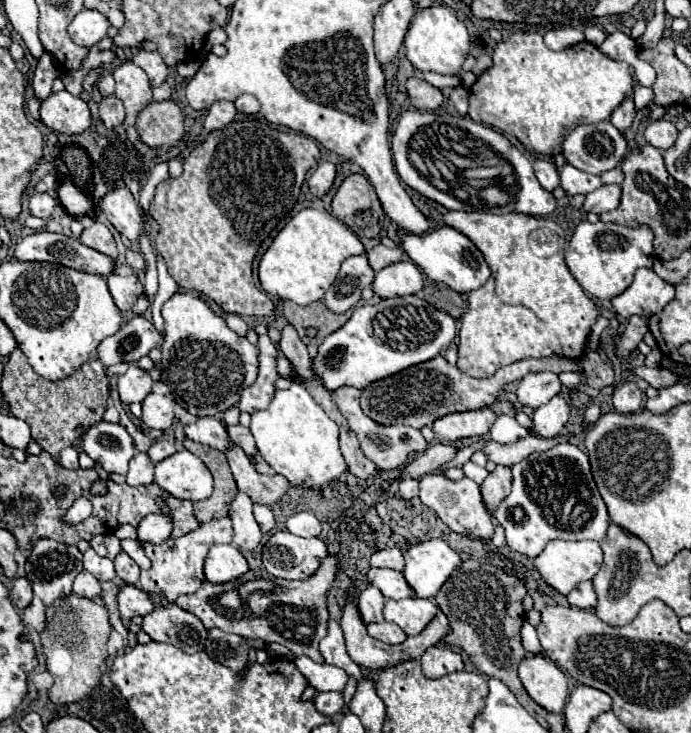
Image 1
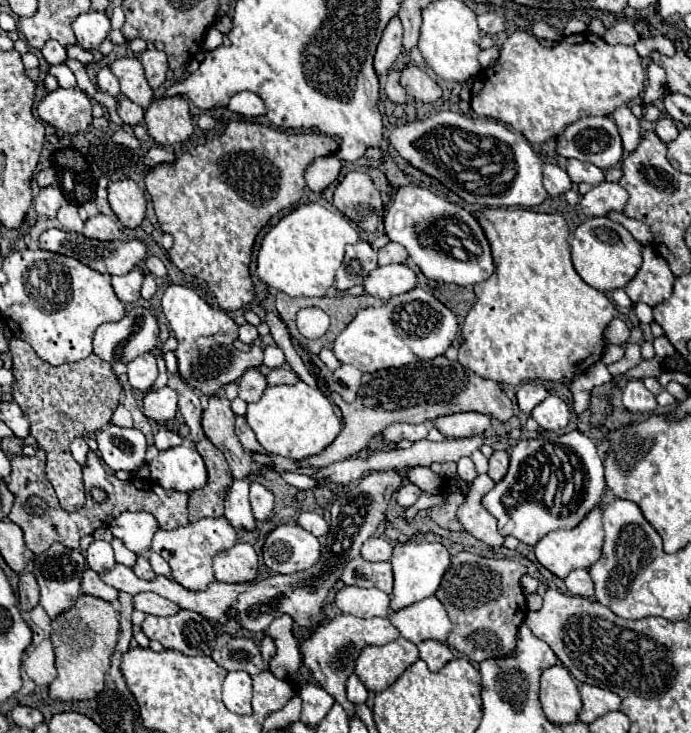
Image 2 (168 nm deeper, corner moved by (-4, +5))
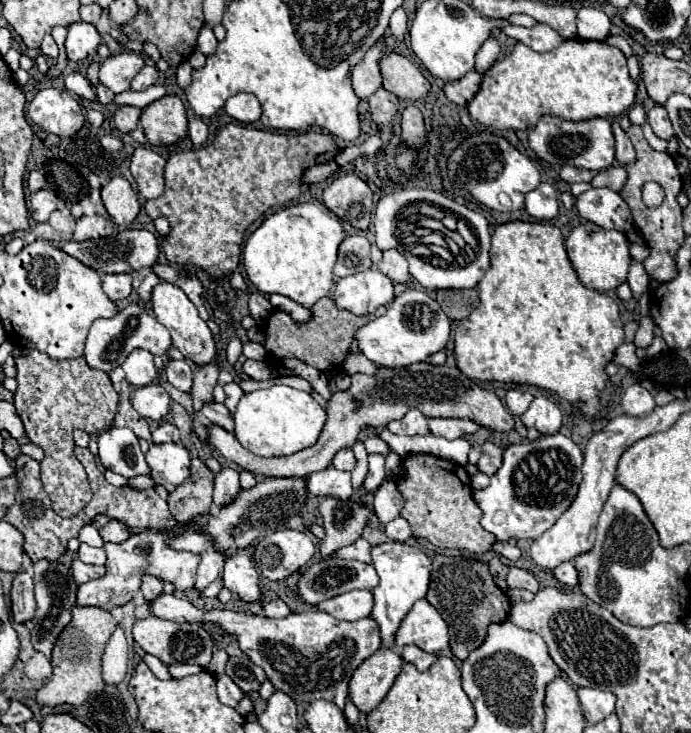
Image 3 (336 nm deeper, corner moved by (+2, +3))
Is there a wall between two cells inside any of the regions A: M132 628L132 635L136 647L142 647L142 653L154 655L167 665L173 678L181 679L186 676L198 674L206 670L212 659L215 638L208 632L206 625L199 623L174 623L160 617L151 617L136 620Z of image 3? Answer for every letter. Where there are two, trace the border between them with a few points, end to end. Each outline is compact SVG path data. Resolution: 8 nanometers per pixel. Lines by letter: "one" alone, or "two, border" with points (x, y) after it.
A: two, border (167, 666), (169, 664), (185, 662), (200, 664), (205, 668)

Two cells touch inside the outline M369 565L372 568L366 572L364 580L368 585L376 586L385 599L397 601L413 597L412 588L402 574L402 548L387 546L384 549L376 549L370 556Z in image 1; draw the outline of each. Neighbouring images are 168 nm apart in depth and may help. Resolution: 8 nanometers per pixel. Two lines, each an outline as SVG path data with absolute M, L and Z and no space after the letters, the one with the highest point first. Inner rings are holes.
M387 546L377 550L370 556L369 565L376 568L386 568L402 571L404 567L403 550L399 547Z
M372 567L366 572L364 580L368 585L376 586L385 599L397 601L413 597L412 588L406 582L402 571Z

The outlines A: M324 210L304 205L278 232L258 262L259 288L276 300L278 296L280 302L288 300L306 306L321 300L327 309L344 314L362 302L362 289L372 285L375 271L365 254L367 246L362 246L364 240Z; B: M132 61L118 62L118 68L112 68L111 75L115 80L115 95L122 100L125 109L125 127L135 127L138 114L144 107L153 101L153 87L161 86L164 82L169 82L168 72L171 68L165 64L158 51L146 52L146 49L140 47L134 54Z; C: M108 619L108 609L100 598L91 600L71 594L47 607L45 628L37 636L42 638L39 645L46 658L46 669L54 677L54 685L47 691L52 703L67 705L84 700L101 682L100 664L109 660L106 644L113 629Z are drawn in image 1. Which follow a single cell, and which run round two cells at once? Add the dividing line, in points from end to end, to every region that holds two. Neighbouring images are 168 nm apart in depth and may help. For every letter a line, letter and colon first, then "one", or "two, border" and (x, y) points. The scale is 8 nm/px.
A: two, border (364, 253), (350, 255), (340, 265), (333, 282), (323, 295), (323, 300)
B: two, border (130, 61), (145, 73), (152, 87)
C: one

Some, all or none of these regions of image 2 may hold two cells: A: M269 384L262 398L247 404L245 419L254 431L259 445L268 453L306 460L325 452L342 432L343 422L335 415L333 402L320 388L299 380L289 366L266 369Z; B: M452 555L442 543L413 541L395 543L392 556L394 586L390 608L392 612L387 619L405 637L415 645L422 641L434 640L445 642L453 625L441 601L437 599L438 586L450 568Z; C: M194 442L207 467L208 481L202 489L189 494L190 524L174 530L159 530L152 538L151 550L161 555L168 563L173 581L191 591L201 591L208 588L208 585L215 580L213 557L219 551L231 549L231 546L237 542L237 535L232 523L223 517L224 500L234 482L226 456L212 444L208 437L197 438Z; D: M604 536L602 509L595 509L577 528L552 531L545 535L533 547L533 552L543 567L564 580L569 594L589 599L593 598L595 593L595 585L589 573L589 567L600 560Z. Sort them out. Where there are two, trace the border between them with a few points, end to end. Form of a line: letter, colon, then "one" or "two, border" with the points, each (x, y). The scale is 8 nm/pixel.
A: two, border (299, 380), (293, 383), (269, 386)
B: two, border (434, 596), (425, 596), (420, 600), (392, 611)
C: two, border (222, 516), (202, 517), (190, 523)
D: two, border (588, 570), (575, 568), (562, 579)

